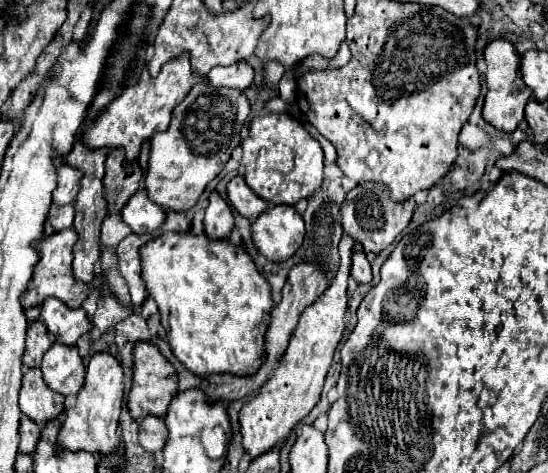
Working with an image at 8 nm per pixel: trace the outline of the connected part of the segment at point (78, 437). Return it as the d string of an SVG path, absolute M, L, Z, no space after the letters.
M98 352L92 356L86 368L86 380L76 396L76 404L66 410L66 418L60 426L58 446L62 450L86 450L90 454L108 456L118 450L120 436L118 436L118 416L122 410L124 398L124 382L122 382L122 366L120 362L110 356L108 352Z

